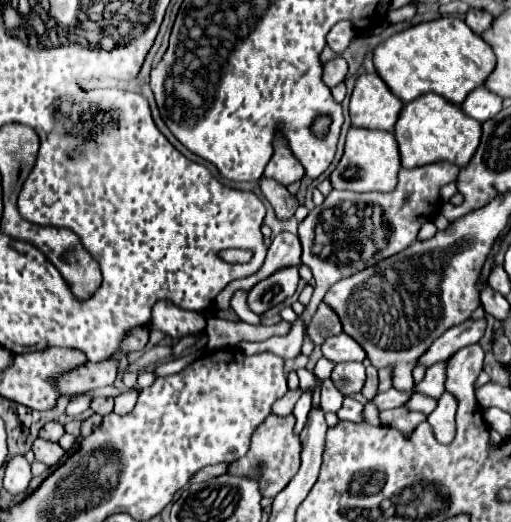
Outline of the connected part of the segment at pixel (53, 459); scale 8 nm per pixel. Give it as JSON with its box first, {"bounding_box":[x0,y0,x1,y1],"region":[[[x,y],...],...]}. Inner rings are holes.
{"bounding_box":[33,438,65,466],"region":[[[37,438],[33,442],[33,454],[35,454],[35,460],[47,464],[47,466],[57,466],[63,456],[65,456],[65,450],[57,444],[57,442],[49,442],[49,440],[43,440],[43,438]]]}

